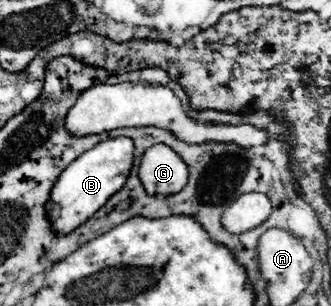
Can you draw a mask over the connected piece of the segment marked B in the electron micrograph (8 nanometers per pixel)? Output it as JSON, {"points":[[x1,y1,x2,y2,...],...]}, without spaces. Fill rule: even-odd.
{"points":[[116,137,100,141,96,147,88,149,76,161,72,161,60,173,48,199,48,205,54,203,58,207,58,215,54,215,52,219,52,231,62,237,76,231,82,223,86,223,116,191,122,189,130,173,132,159,134,159,132,141,128,137]]}

